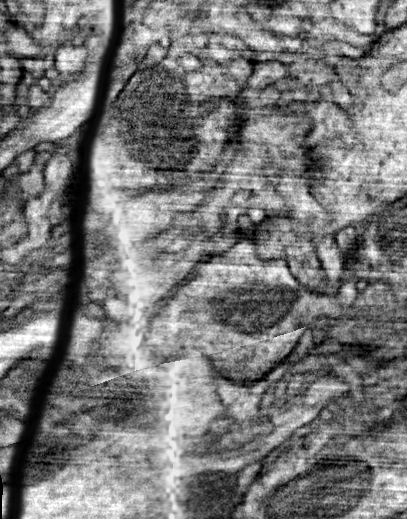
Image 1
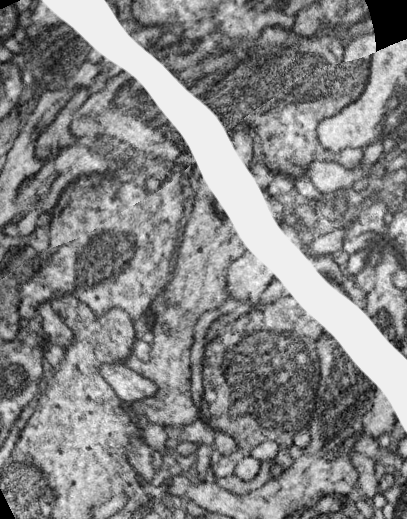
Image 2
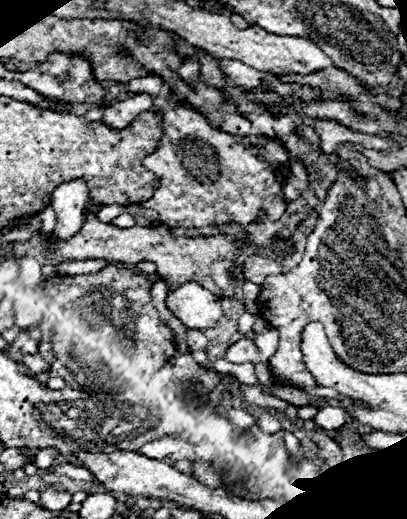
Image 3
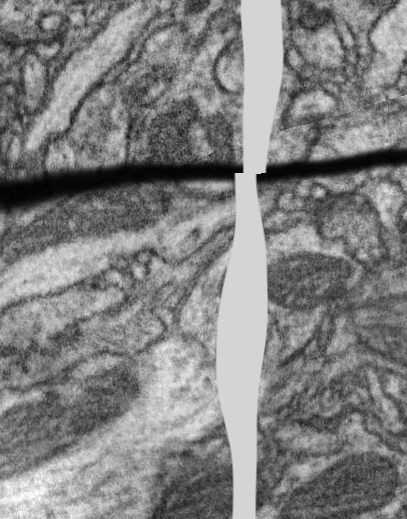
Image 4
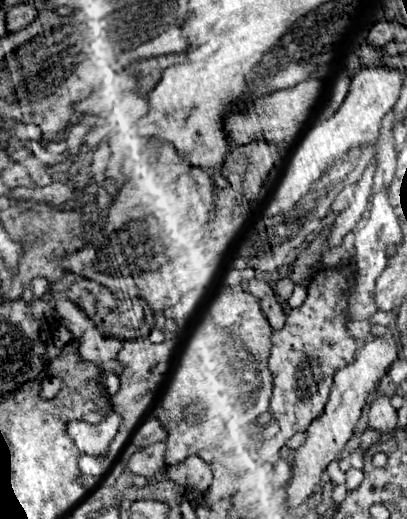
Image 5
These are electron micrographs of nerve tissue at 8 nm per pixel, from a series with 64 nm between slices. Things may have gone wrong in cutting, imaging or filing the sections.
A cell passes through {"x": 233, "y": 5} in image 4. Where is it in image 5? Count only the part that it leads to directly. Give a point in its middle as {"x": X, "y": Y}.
{"x": 187, "y": 512}

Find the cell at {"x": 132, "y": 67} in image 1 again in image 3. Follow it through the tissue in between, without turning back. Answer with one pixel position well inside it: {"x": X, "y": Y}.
{"x": 26, "y": 414}

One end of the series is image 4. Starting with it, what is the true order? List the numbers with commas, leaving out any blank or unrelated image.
4, 5, 1, 2, 3

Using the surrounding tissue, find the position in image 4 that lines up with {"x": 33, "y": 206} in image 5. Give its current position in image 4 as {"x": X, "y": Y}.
{"x": 384, "y": 347}

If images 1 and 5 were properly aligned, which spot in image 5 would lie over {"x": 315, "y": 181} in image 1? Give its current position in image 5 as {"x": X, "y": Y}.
{"x": 105, "y": 383}

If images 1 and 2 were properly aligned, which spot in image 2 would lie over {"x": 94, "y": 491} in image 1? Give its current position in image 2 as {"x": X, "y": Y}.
{"x": 188, "y": 2}

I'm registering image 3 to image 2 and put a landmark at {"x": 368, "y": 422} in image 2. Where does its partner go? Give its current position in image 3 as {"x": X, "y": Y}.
{"x": 75, "y": 447}

